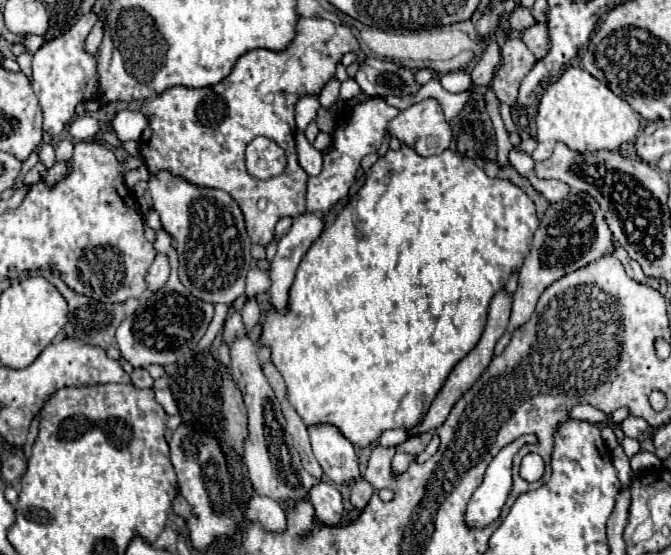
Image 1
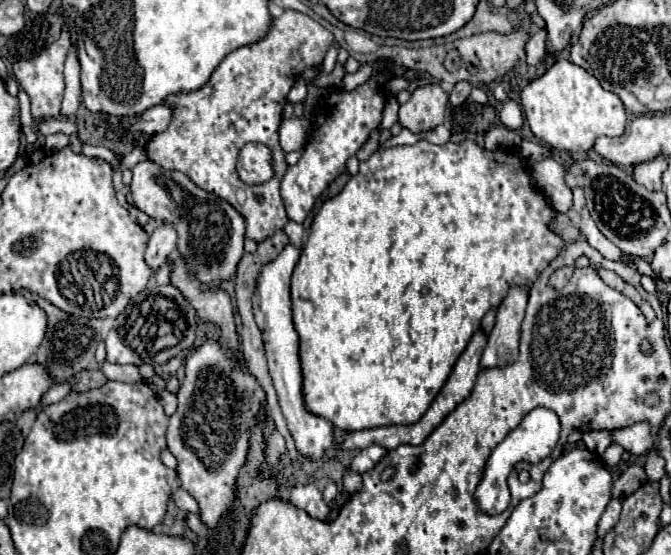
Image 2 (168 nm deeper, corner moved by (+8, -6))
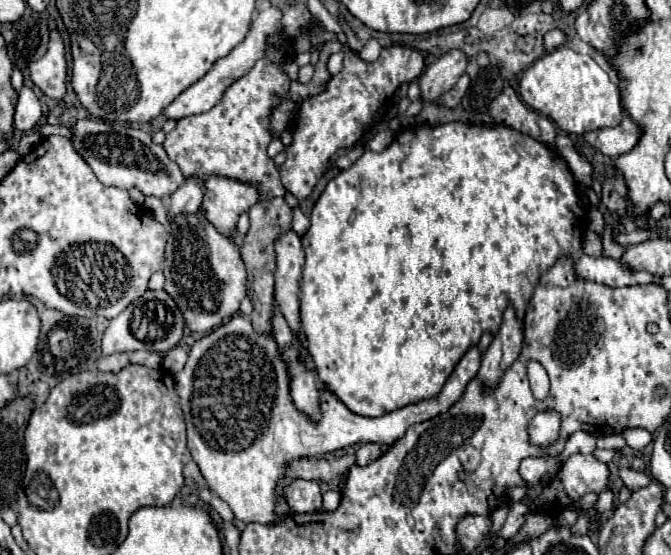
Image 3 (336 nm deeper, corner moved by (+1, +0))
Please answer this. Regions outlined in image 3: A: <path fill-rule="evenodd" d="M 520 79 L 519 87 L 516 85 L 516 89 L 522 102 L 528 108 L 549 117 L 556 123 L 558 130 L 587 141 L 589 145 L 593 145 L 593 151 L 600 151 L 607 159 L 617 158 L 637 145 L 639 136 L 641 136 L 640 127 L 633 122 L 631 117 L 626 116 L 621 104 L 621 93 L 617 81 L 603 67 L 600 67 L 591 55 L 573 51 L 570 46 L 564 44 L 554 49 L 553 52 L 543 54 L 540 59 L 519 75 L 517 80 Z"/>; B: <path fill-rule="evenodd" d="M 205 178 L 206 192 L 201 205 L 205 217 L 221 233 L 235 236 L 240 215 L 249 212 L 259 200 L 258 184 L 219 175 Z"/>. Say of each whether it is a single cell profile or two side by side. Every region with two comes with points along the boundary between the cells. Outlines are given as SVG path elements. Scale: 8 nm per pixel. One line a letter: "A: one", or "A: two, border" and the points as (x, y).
A: two, border (625, 116), (615, 126), (596, 128), (585, 132), (580, 137)
B: one

